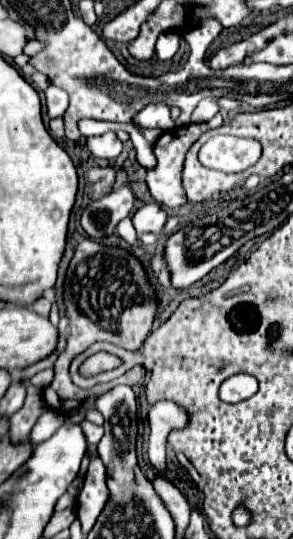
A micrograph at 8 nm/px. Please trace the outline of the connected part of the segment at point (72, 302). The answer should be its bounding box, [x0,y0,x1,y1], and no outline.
[43,244,159,414]

